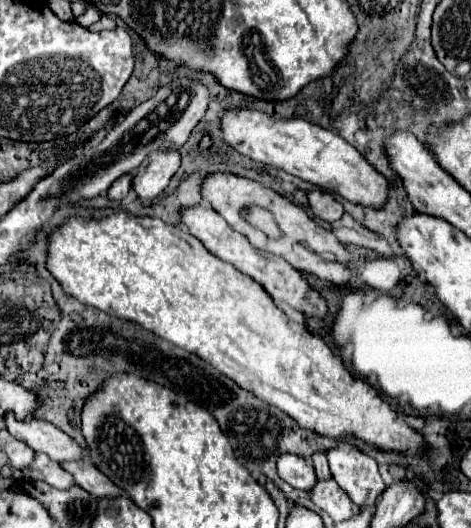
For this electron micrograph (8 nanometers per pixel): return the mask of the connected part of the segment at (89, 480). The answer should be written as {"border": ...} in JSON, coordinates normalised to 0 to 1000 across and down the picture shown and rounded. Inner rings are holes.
{"border":[[[140,873],[132,877],[136,888],[157,903],[161,919],[195,934],[204,945],[229,945],[229,941],[263,941],[268,934],[246,922],[212,888],[204,888],[195,877],[183,873]]]}

